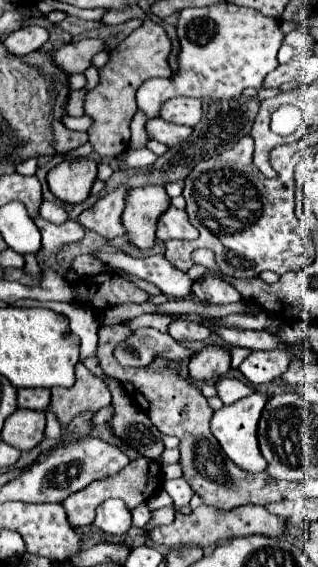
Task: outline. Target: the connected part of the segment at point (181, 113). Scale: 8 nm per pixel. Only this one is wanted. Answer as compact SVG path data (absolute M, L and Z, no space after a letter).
M175 97L175 99L169 99L161 107L161 115L159 117L167 119L171 123L181 123L181 125L195 127L201 121L201 117L203 117L201 99L191 99L191 97Z

